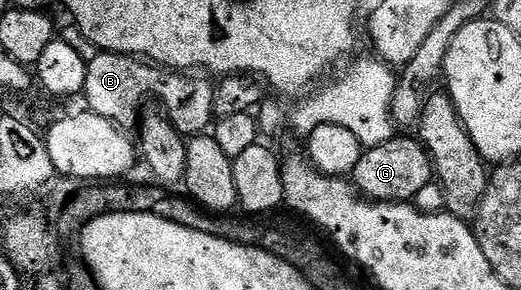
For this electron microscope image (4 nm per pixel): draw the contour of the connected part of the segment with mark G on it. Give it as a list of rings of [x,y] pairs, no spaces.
[[[398,134],[380,146],[365,149],[352,173],[352,183],[365,199],[388,204],[413,201],[434,179],[434,165],[425,146],[410,134]]]

